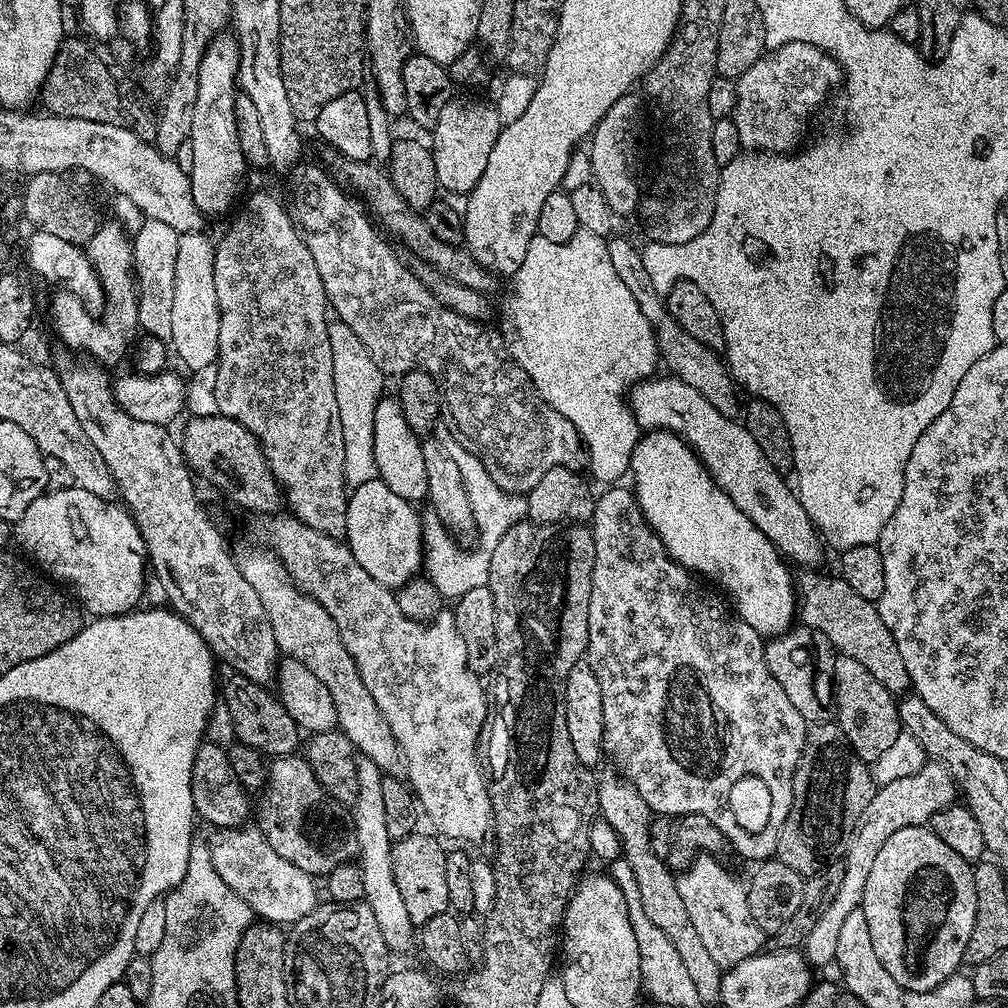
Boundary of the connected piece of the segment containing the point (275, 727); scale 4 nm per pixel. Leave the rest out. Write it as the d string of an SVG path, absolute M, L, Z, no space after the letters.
M232 674L229 677L229 680L225 684L223 681L222 684L222 704L228 707L228 716L232 719L229 720L230 726L236 731L236 740L241 744L248 744L250 747L256 748L257 752L268 758L293 755L301 747L302 729L296 725L294 718L290 718L286 706L282 706L282 702L265 685L250 682L250 678L245 676Z

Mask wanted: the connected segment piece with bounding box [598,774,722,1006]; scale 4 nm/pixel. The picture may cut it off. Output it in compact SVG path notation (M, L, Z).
M615 775L599 777L600 790L604 793L600 797L599 815L613 827L620 838L623 859L630 862L638 878L638 891L642 894L642 903L646 914L650 917L650 922L654 922L654 926L658 926L666 934L666 938L674 942L682 963L686 965L686 971L694 981L694 987L698 989L701 1005L715 1005L720 998L722 969L718 966L718 962L714 962L714 958L710 958L698 930L694 930L694 922L690 922L690 914L686 914L686 902L682 902L682 894L678 894L673 869L668 867L665 857L656 852L651 845L654 813L650 810L650 806L646 806L646 802L642 802L642 794L634 790L632 783L625 780L623 775Z

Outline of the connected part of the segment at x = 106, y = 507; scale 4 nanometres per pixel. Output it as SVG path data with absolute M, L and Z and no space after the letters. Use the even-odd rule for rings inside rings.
M75 486L57 492L48 490L34 498L15 521L14 540L20 543L19 551L45 577L67 589L89 617L123 616L139 605L136 603L144 592L144 568L146 572L150 561L148 548L127 507Z

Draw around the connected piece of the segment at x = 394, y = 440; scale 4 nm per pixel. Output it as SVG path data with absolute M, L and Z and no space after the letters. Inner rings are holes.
M383 398L374 412L374 458L377 463L378 479L398 494L413 502L423 501L428 494L426 458L422 458L421 437L406 422L399 399Z

